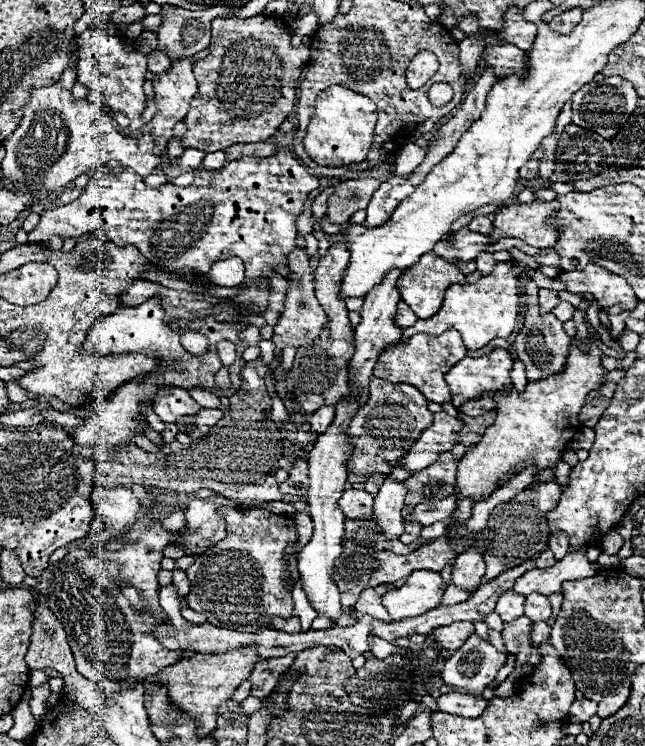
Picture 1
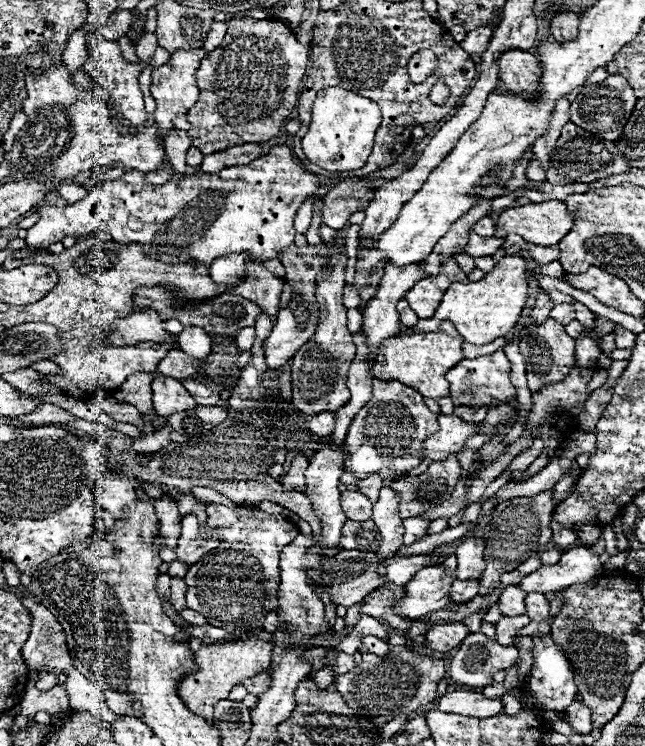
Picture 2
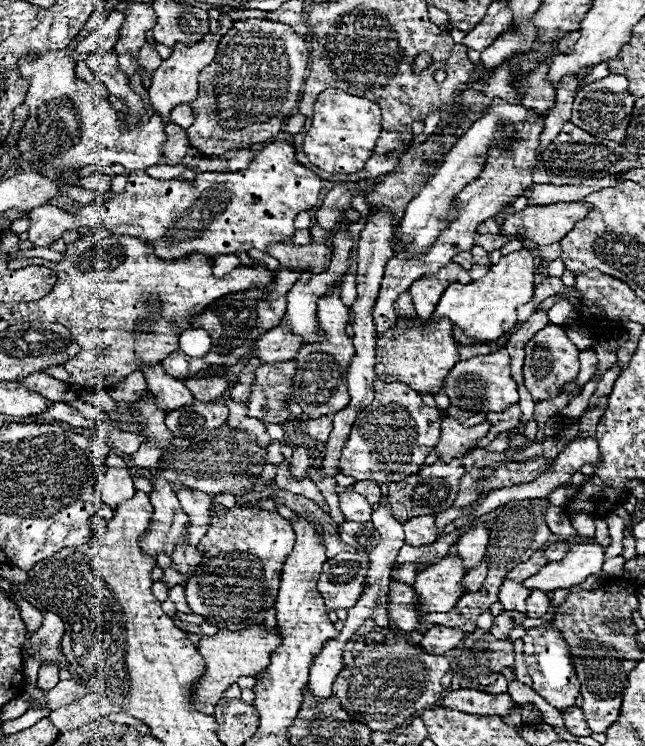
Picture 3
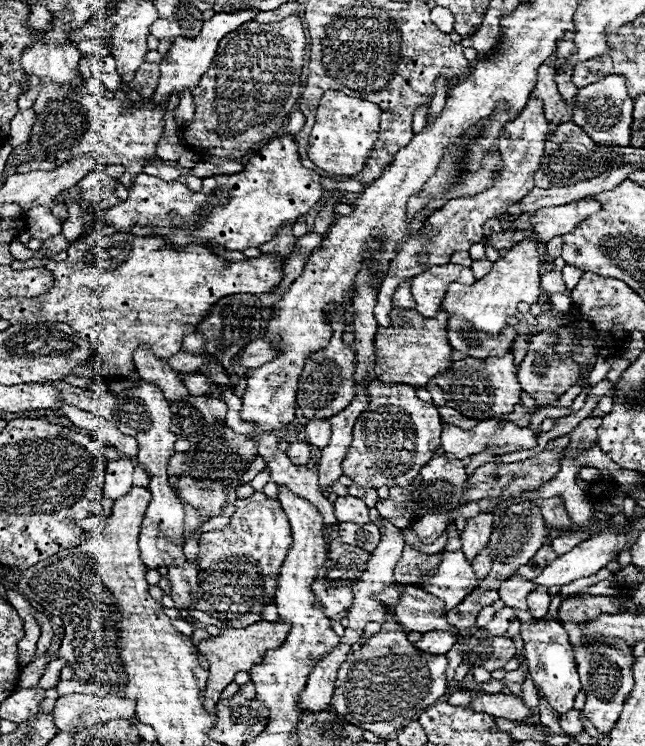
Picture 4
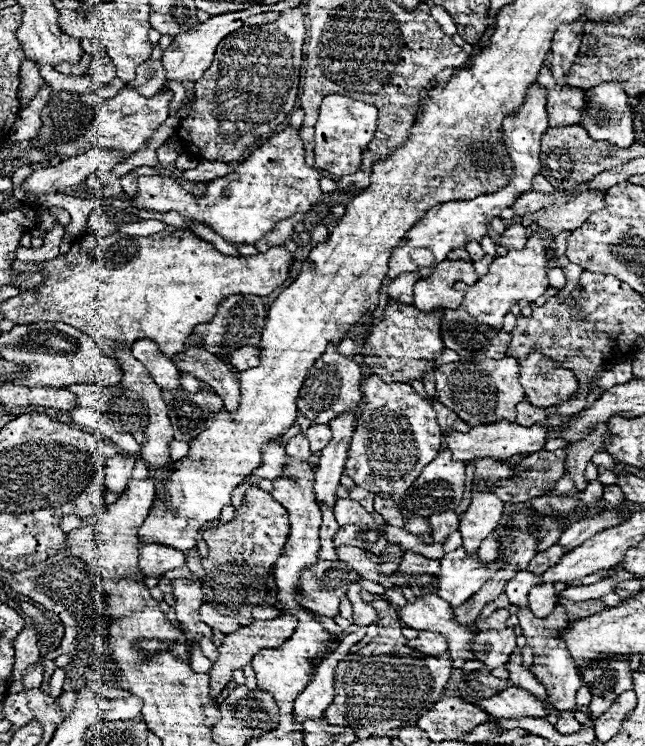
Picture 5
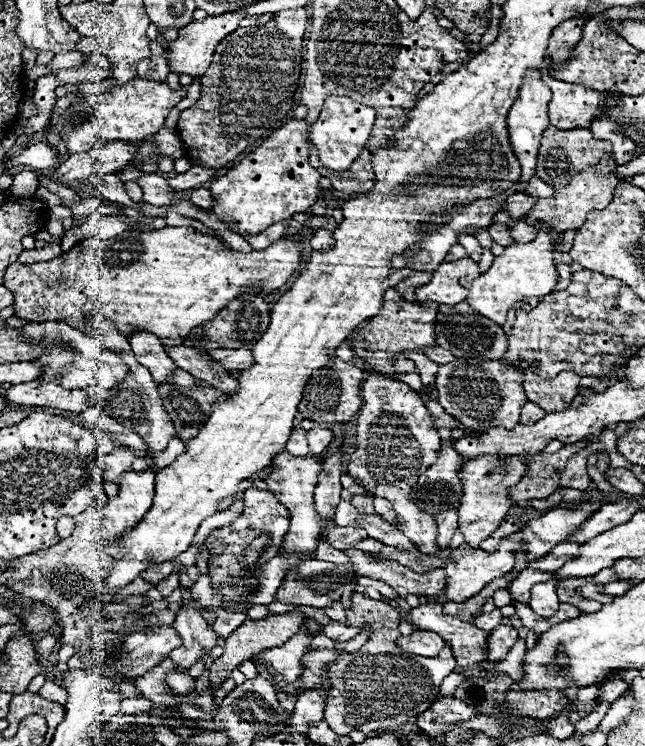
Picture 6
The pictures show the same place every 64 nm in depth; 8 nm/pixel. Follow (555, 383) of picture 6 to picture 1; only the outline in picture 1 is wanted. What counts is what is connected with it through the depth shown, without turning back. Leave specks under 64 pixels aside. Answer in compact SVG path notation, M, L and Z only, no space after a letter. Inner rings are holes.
M528 282L526 286L526 314L524 314L524 328L520 330L514 348L520 360L526 366L528 382L544 380L546 376L556 376L566 366L566 352L570 352L570 336L566 336L562 322L554 314L540 314L538 312L538 286Z

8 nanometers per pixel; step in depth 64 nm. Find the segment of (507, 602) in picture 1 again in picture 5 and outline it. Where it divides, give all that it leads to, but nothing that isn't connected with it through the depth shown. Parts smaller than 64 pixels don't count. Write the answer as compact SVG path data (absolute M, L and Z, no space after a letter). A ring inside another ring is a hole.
M518 572L508 584L506 584L506 596L510 600L510 604L514 606L526 606L528 600L528 590L538 584L538 580L542 580L540 576L534 576L532 572Z

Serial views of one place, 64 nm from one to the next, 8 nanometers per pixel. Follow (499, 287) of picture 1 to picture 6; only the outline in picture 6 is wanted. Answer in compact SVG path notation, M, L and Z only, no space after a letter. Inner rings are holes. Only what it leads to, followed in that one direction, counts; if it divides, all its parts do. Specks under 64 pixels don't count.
M540 230L532 242L506 246L504 254L494 258L490 270L470 284L470 296L466 300L476 310L476 314L490 318L496 324L504 324L508 310L512 308L514 302L520 302L528 296L552 294L556 284L558 284L558 272L554 264L554 242L548 232Z

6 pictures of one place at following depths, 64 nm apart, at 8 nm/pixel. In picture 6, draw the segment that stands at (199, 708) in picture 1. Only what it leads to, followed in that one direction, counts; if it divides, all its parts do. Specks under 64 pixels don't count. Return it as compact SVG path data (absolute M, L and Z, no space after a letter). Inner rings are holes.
M294 610L294 612L286 612L286 614L270 614L268 618L262 620L246 620L240 628L236 628L224 642L224 654L220 658L216 658L210 666L210 682L212 686L218 686L224 678L230 676L230 672L234 668L238 668L244 660L250 660L252 654L258 654L264 648L276 648L282 646L286 640L290 640L298 628L302 628L302 620L304 620L304 612Z

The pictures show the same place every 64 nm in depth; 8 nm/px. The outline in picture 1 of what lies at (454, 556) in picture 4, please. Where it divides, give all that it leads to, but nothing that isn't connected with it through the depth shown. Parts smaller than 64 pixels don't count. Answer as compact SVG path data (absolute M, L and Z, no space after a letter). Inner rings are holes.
M416 570L410 574L404 586L386 592L382 602L392 620L404 620L438 608L444 590L446 584L442 582L440 572Z

